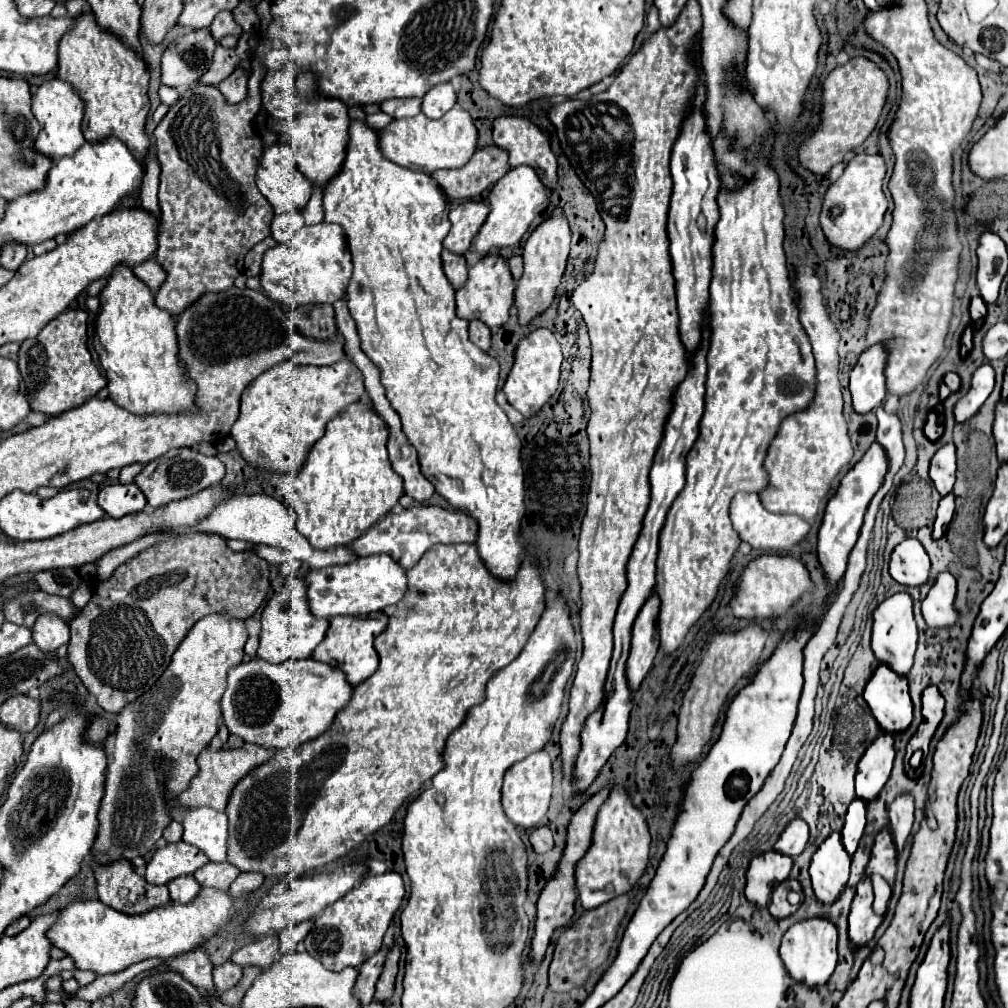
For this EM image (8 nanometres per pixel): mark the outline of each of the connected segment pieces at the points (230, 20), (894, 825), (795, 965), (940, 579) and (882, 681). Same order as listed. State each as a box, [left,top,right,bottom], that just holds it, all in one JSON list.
[[208,11,242,41],[890,793,914,851],[780,917,838,987],[922,573,958,627],[864,663,912,733]]

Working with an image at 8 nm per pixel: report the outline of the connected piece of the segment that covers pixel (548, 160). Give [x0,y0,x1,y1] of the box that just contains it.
[494,115,556,189]

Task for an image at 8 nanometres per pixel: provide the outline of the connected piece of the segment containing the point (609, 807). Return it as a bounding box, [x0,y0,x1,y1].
[574,785,650,909]

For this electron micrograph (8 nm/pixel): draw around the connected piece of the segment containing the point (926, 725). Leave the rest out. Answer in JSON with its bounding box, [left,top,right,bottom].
[906,685,944,757]

